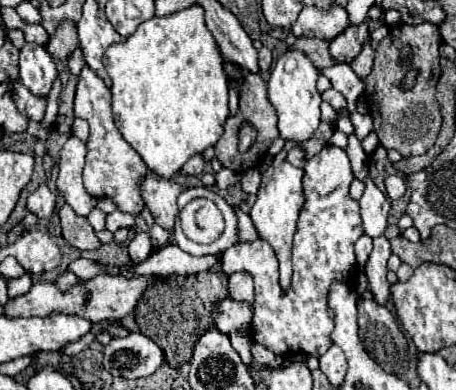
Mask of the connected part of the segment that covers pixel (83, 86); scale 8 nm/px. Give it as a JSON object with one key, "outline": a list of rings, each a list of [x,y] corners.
{"outline":[[[85,65],[79,73],[79,85],[75,95],[75,117],[83,117],[91,125],[91,133],[87,139],[87,163],[83,169],[85,189],[93,197],[111,197],[117,203],[119,211],[137,215],[145,203],[139,195],[139,183],[145,177],[145,163],[139,153],[121,137],[115,127],[115,119],[111,113],[111,91],[107,85]]]}

